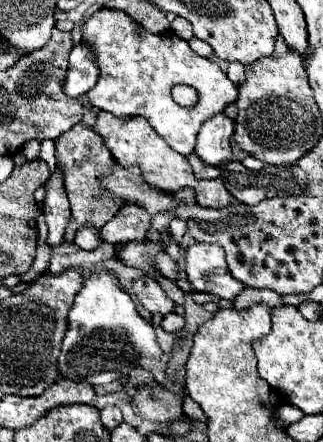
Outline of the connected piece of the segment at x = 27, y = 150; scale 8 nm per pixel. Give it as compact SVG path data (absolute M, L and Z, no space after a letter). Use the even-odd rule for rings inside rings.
M28 141L20 147L18 155L22 155L26 161L32 161L32 159L38 159L38 153L40 153L40 143L38 141Z

